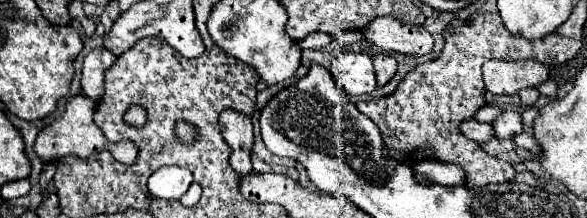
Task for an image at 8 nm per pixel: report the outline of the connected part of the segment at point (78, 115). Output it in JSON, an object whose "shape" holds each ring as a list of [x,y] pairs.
{"shape":[[[77,95],[77,97],[71,97],[67,101],[67,111],[55,119],[51,125],[47,125],[45,129],[39,131],[37,139],[35,139],[35,153],[39,155],[39,159],[43,163],[51,163],[51,161],[59,161],[67,155],[73,155],[73,157],[79,157],[79,159],[87,159],[95,153],[99,153],[102,150],[111,151],[111,155],[121,161],[121,163],[133,163],[135,157],[137,157],[137,147],[131,143],[131,141],[119,141],[119,143],[111,143],[107,141],[103,131],[93,123],[93,113],[95,113],[95,103],[89,101],[85,95]]]}

